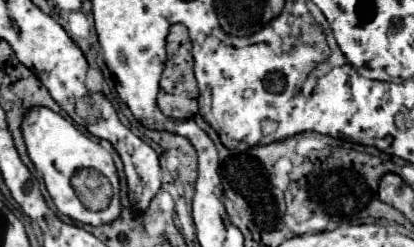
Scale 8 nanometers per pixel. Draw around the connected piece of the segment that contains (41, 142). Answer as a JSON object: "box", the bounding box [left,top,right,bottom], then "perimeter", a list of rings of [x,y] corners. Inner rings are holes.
{"box":[22,107,120,227],"perimeter":[[[34,107],[34,109],[30,109],[24,115],[22,133],[24,133],[26,147],[28,147],[28,155],[30,155],[32,163],[34,163],[34,167],[42,173],[46,189],[48,189],[50,197],[54,199],[56,209],[62,215],[70,217],[76,223],[92,225],[92,227],[108,225],[108,223],[112,223],[112,221],[116,221],[120,217],[120,181],[118,181],[118,175],[116,175],[116,167],[114,167],[112,155],[98,141],[92,141],[88,135],[80,133],[70,121],[66,121],[62,115],[46,109],[46,107]],[[78,169],[96,169],[102,175],[106,175],[108,179],[112,179],[114,199],[112,199],[112,203],[110,203],[108,209],[94,213],[94,211],[88,211],[80,203],[80,199],[76,197],[76,193],[74,193],[74,189],[70,185],[70,177]]]}

